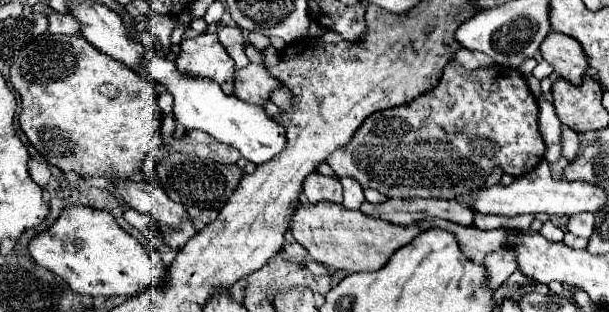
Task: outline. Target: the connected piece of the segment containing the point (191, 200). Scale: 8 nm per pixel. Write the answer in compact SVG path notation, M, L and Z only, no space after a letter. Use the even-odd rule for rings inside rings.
M171 152L169 156L165 156L155 168L155 172L159 172L159 184L171 200L183 206L211 208L211 210L221 210L227 198L235 192L239 180L243 178L243 170L237 164L227 166L215 160L203 160L193 154L181 154L181 152Z

